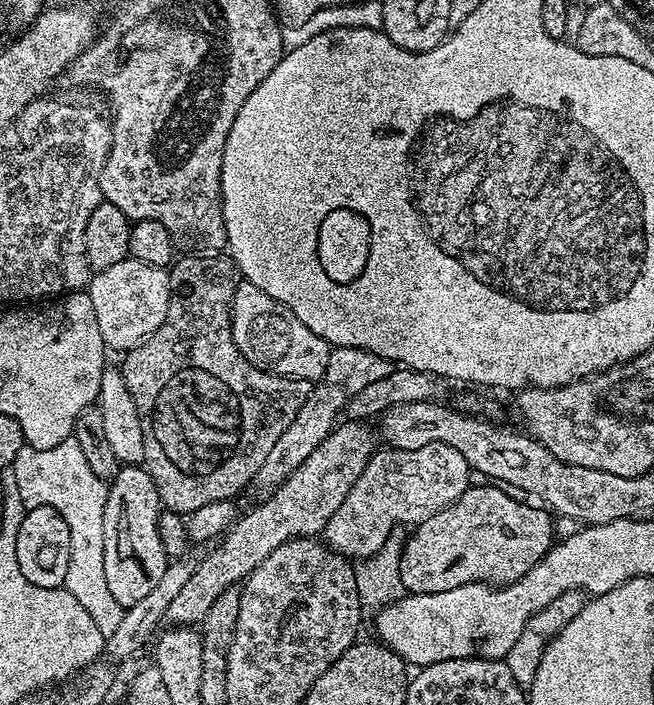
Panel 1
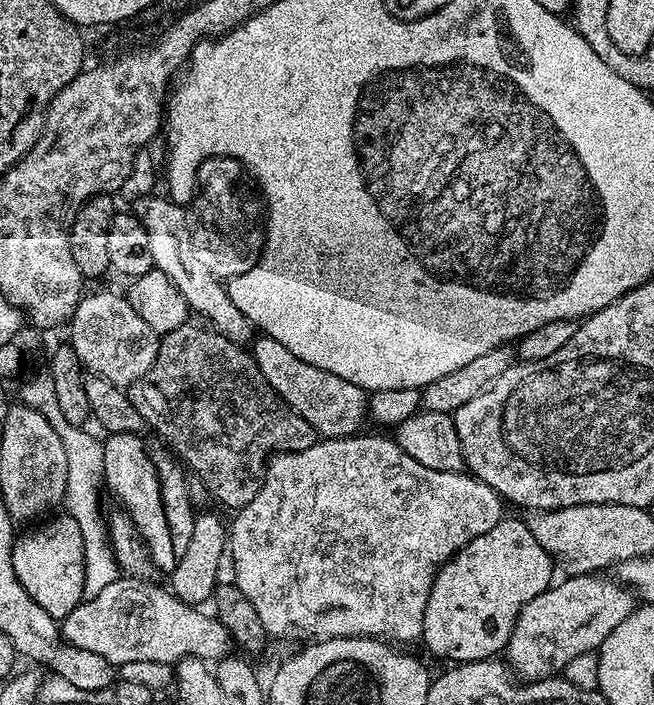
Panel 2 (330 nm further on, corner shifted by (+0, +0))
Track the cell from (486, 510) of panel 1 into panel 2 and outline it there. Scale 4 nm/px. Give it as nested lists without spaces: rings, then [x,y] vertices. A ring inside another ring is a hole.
[[[502,518],[498,522],[498,526],[494,526],[494,530],[486,530],[486,534],[478,534],[478,538],[474,538],[466,546],[462,546],[462,550],[458,550],[450,556],[445,564],[436,571],[434,586],[430,586],[430,598],[426,598],[426,614],[422,618],[422,630],[424,631],[422,644],[425,644],[438,659],[452,660],[448,662],[469,664],[475,660],[490,660],[499,657],[507,649],[508,643],[510,642],[510,634],[514,630],[514,622],[518,618],[520,611],[530,602],[530,598],[534,598],[552,587],[554,583],[552,572],[554,573],[552,555],[546,550],[542,550],[542,546],[538,546],[538,538],[534,538],[534,534],[530,534],[527,523],[523,519],[508,520],[508,518]]]

